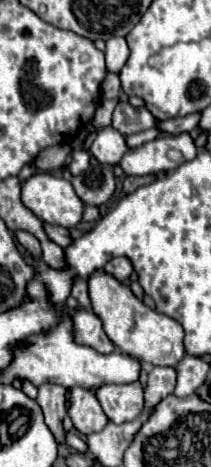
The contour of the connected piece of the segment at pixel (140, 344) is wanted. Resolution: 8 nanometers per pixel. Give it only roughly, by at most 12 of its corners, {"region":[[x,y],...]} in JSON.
{"region":[[88,276],[108,338],[152,366],[184,358],[182,326],[108,276]]}

